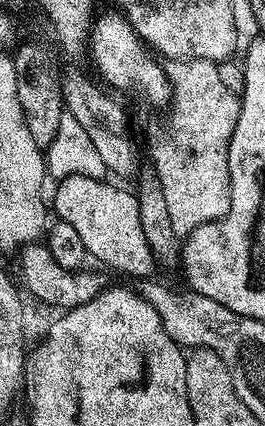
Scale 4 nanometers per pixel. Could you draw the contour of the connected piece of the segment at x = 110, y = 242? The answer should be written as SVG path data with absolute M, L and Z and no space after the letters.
M84 175L61 178L50 199L53 214L55 211L59 220L68 222L79 232L87 252L96 260L133 279L149 278L156 262L141 226L137 196L108 182Z

